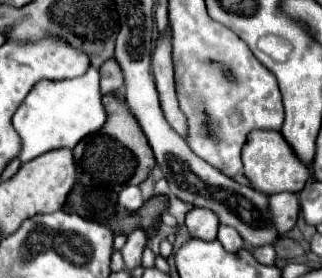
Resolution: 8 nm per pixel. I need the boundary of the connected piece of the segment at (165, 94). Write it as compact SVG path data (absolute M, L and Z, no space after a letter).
M169 25L163 31L163 35L157 39L157 47L151 55L151 67L153 67L153 75L155 75L155 83L157 83L157 91L159 91L159 101L161 101L161 109L165 113L165 119L169 121L169 125L181 135L185 137L185 115L181 113L179 105L177 105L177 97L175 97L175 83L173 83L173 61L171 61L171 41L169 41Z

